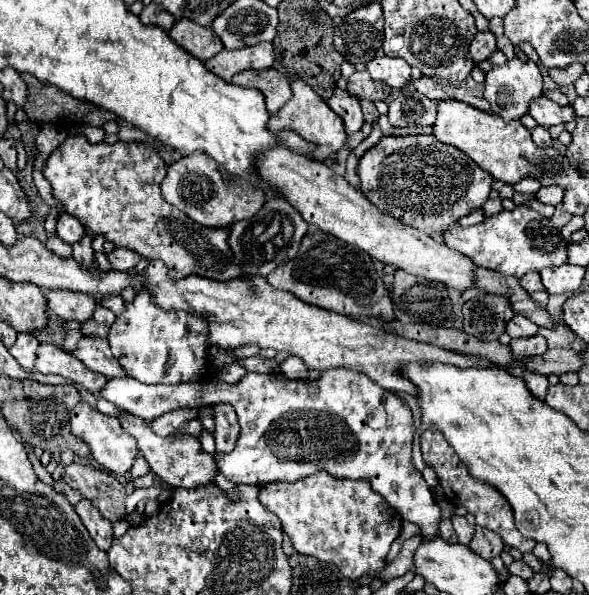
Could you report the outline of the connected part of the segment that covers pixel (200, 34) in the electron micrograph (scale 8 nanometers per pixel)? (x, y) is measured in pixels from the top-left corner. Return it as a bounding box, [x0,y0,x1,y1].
[169,20,223,62]

